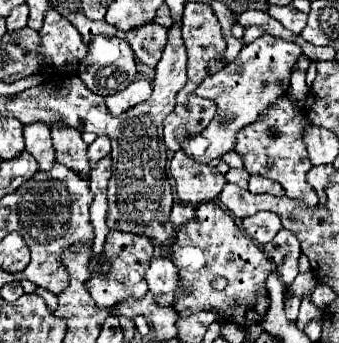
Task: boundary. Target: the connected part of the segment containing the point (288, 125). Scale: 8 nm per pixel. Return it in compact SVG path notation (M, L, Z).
M281 96L265 114L259 116L257 122L245 126L237 134L237 146L235 150L245 160L245 170L249 174L267 176L275 182L279 182L285 188L285 194L295 200L303 200L307 208L315 208L319 204L319 198L315 190L311 190L307 182L307 172L311 168L311 162L307 158L307 150L303 144L303 128L309 124L305 110L293 108L291 100L287 96Z

